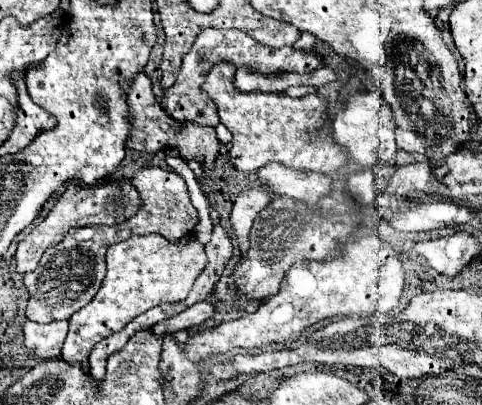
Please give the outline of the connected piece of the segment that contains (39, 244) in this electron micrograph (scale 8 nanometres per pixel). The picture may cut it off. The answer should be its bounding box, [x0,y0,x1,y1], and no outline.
[16,179,138,273]

